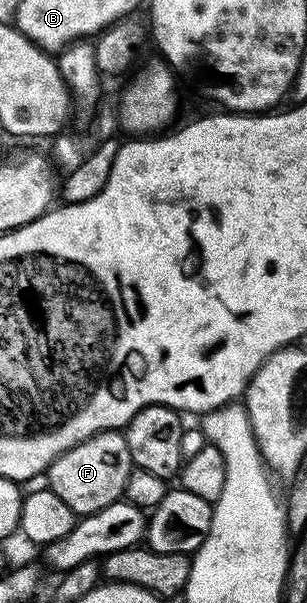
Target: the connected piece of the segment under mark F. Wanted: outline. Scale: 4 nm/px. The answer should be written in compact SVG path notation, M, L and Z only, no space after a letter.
M108 430L75 444L75 448L63 452L63 456L55 459L47 471L47 489L55 492L55 496L59 496L59 500L63 500L63 504L67 504L74 515L94 514L99 512L99 508L107 508L107 504L122 501L134 471L124 433Z

